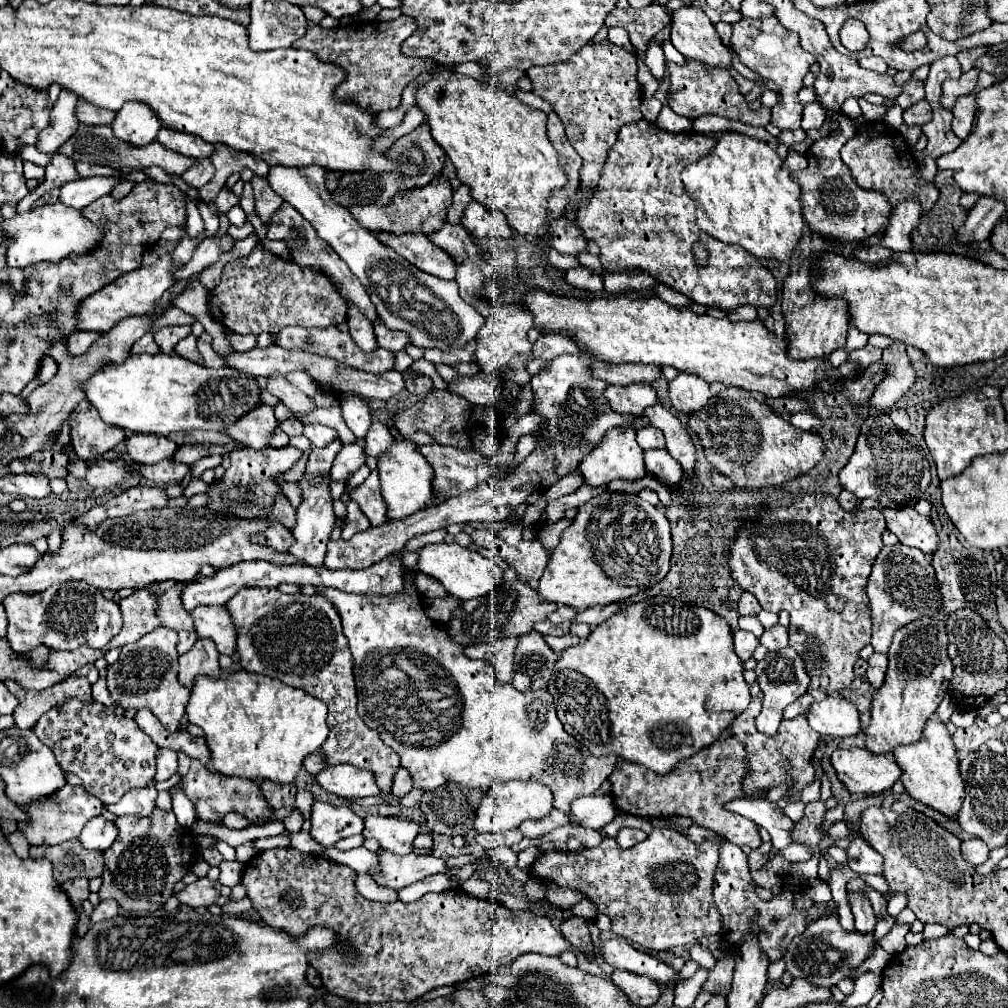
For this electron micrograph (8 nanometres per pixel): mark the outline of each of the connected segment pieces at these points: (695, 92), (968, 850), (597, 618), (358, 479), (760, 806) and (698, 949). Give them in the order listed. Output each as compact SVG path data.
M686 59L682 65L666 61L666 69L668 69L668 77L670 77L668 105L674 113L684 115L688 119L698 119L700 115L712 113L712 115L722 115L728 119L742 121L752 127L766 127L770 123L770 107L750 109L750 103L740 93L738 83L730 77L730 73L726 69L706 67L698 59Z
M974 837L974 839L968 839L962 843L962 855L964 855L964 859L968 859L968 863L982 865L990 855L990 847L982 839Z
M612 603L612 605L608 605L608 607L600 607L600 605L596 605L596 607L590 607L590 609L586 609L586 611L580 611L578 613L578 617L574 617L574 621L580 621L580 623L588 623L588 625L600 625L600 623L604 623L608 617L612 617L614 613L618 613L620 611L620 605L618 603Z
M362 465L352 477L345 484L345 493L350 495L350 491L354 489L354 487L358 487L358 485L362 484L365 479L370 474L371 470L367 465Z
M736 799L736 801L728 803L728 809L738 815L744 815L750 821L754 821L756 825L764 827L772 837L774 849L778 849L778 851L786 849L794 841L792 839L794 821L790 817L786 817L784 811L768 799Z
M694 943L694 945L690 947L690 959L696 961L698 965L702 965L704 969L710 969L710 967L716 963L714 955L712 955L702 943Z

